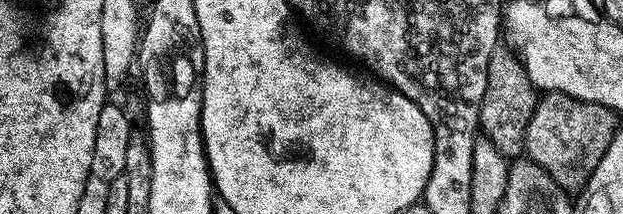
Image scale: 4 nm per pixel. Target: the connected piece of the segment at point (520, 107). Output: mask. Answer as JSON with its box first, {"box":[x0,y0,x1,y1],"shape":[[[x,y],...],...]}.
{"box":[478,48,539,160],"shape":[[[506,48],[495,50],[488,64],[488,84],[478,121],[481,133],[492,140],[492,144],[496,144],[498,151],[508,160],[517,159],[525,151],[528,120],[532,120],[532,112],[538,107],[539,97],[539,91],[534,89],[517,54]]]}

